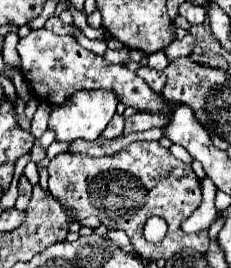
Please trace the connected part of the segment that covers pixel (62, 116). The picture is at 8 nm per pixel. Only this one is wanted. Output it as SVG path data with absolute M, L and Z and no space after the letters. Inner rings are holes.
M103 89L77 91L77 93L73 93L73 97L69 97L69 101L53 107L51 119L49 119L49 129L55 133L55 141L63 141L63 143L71 143L75 139L95 141L101 135L101 131L107 127L111 117L115 115L117 103L119 101L117 101L115 93L111 93L111 91L103 91Z

